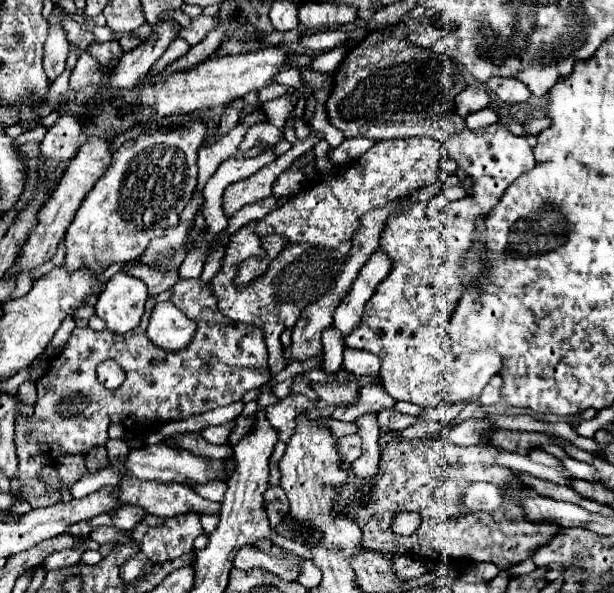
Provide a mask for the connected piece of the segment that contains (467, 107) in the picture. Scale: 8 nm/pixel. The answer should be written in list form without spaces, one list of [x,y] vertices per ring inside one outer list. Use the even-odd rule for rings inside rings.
[[[468,86],[462,94],[456,96],[456,112],[460,116],[468,116],[472,112],[478,112],[490,104],[490,94],[482,88]]]

